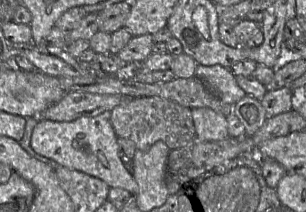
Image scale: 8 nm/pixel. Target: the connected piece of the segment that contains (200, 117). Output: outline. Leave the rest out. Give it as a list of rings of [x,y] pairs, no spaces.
[[[194,108],[191,114],[196,138],[201,141],[221,141],[229,138],[226,117],[210,108]]]

